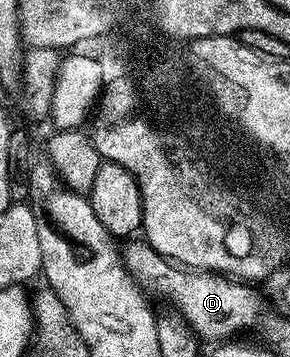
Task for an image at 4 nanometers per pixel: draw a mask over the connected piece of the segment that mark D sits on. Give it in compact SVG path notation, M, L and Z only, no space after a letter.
M140 240L140 242L136 242L132 245L130 245L127 250L125 248L124 250L124 259L125 259L125 265L128 268L128 273L132 275L132 277L135 279L136 283L142 290L144 290L145 293L148 293L149 295L152 294L161 294L161 296L172 302L175 306L175 311L180 314L181 318L185 322L188 323L189 326L191 326L192 330L194 333L196 333L197 336L199 336L201 339L207 340L207 338L224 338L220 340L228 340L231 338L228 338L231 336L231 334L236 334L239 332L240 329L243 328L243 326L254 326L256 325L261 316L262 316L262 298L261 296L254 290L251 285L244 286L242 284L238 284L236 282L232 282L228 280L226 277L227 275L218 273L218 272L213 272L213 271L190 271L186 268L179 268L177 265L174 265L173 263L168 262L167 259L161 257L159 253L155 249L153 249L152 246L149 246L148 243L145 241Z

